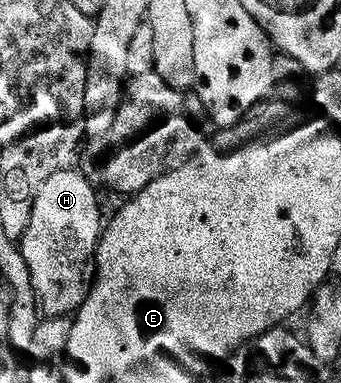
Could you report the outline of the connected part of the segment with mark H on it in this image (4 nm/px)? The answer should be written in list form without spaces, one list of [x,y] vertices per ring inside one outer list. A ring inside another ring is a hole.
[[[78,169],[58,171],[58,175],[53,175],[42,191],[38,191],[30,227],[18,242],[26,267],[30,267],[32,286],[45,318],[71,318],[84,306],[90,292],[96,249],[106,228],[105,222],[100,222],[100,201],[96,198],[96,189]]]

